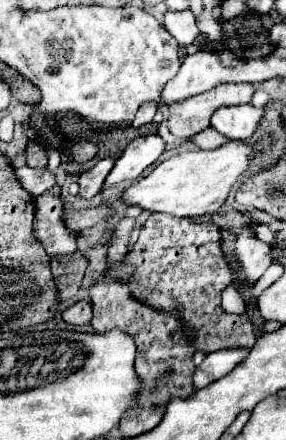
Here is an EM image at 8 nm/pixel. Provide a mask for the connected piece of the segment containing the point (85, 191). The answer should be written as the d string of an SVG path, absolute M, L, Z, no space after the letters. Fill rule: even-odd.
M103 158L103 160L99 160L95 164L95 168L83 172L79 176L79 180L77 180L77 184L79 184L79 196L81 198L93 198L95 194L99 194L99 190L103 186L107 174L111 172L113 164L115 164L113 158Z

